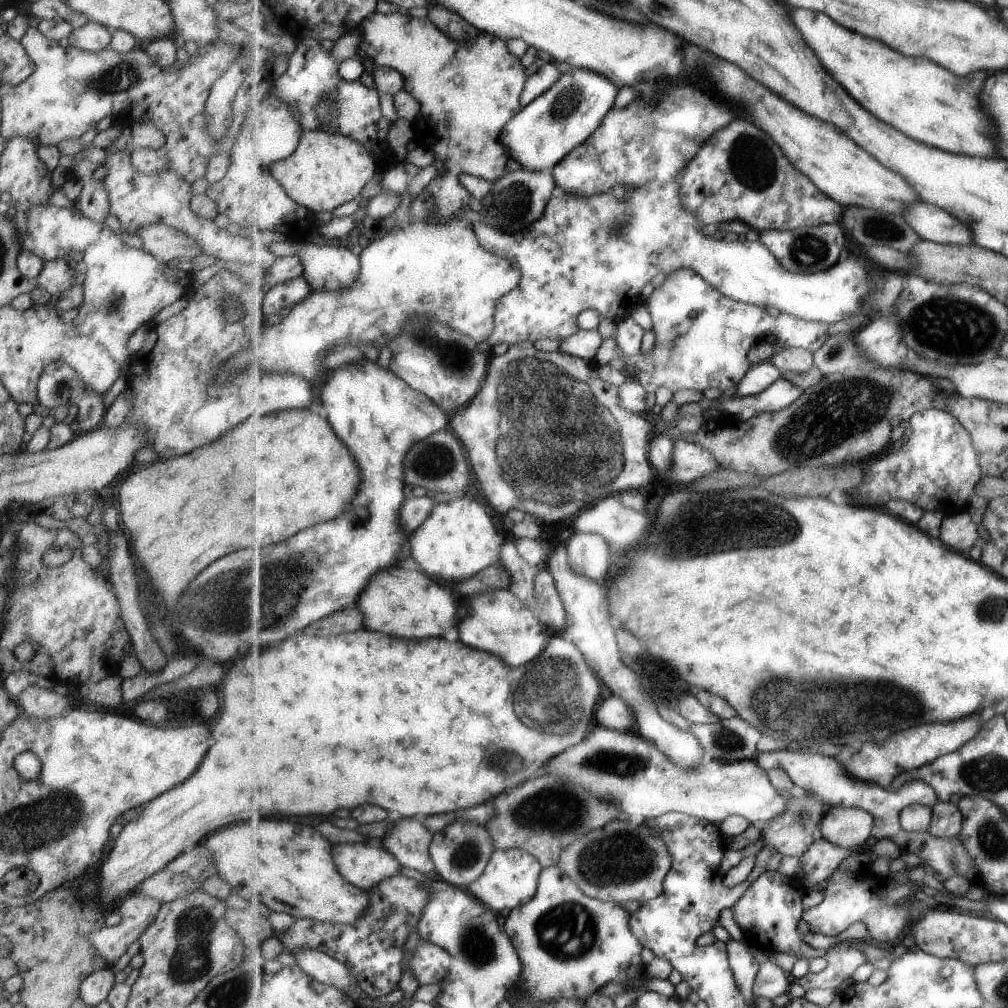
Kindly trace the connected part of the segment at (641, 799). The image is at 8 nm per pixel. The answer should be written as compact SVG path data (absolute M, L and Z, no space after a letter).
M595 726L587 742L563 752L551 762L551 766L547 766L547 770L543 770L543 774L563 774L571 780L579 780L599 798L619 802L631 819L639 821L677 811L718 826L731 815L741 815L760 825L781 817L788 807L786 798L779 794L779 789L769 781L767 772L755 758L725 762L708 761L703 756L697 765L685 769L661 754L650 739L603 726Z

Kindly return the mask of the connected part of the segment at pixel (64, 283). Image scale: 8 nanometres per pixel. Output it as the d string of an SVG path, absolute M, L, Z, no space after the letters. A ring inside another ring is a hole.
M56 258L43 262L43 266L34 282L37 287L50 295L58 295L74 284L81 284L82 280L83 274L71 270L66 259ZM73 274L75 274L75 278L73 278Z

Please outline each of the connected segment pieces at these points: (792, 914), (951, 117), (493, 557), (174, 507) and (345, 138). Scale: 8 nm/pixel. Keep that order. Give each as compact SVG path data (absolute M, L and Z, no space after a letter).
M766 870L761 876L756 876L751 886L748 886L748 889L742 894L742 897L739 898L733 907L735 909L737 924L739 924L745 933L747 944L751 947L757 947L762 951L795 953L798 954L800 958L805 957L812 959L827 954L829 948L826 949L825 952L812 948L809 944L803 942L803 938L801 938L802 934L796 932L797 924L803 919L803 913L806 909L803 899L807 893L808 888L803 884L801 879L787 876L779 870Z
M797 8L791 18L835 80L847 86L847 92L879 120L919 143L950 153L1001 158L993 122L983 106L979 110L979 90L983 92L989 72L980 70L963 78L927 58L907 58L875 38L847 30L823 12Z
M461 495L451 501L437 503L431 514L410 536L412 558L425 574L441 584L456 583L500 562L501 547L507 538L499 534L491 514L483 504Z
M283 410L283 412L267 414L263 418L247 418L241 424L237 424L233 430L229 430L223 438L219 438L217 442L213 442L209 446L191 450L189 454L183 454L183 456L177 456L177 458L153 462L150 467L129 474L121 482L117 492L119 501L117 518L119 519L119 527L126 532L127 539L133 542L131 550L134 560L137 560L137 558L141 560L147 576L151 578L150 584L153 584L153 588L159 592L165 606L173 610L178 596L182 593L183 586L187 586L187 582L199 570L203 570L209 562L213 562L215 558L229 554L233 550L245 548L245 546L269 546L269 544L283 542L283 540L291 538L293 534L309 528L309 526L315 527L315 524L319 524L319 522L327 522L327 520L341 516L345 512L345 508L349 506L349 502L357 496L359 484L361 484L361 470L359 470L351 450L343 444L343 440L335 434L331 424L323 416L319 416L311 410Z
M317 129L316 131L304 131L300 138L298 149L286 159L271 164L272 174L281 182L295 202L301 206L306 206L311 213L333 212L337 206L357 198L357 194L362 194L362 190L370 184L375 173L379 171L378 162L374 154L357 139L339 132Z

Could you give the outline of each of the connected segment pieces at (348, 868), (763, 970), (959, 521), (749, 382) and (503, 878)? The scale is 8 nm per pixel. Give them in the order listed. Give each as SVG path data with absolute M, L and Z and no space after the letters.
M337 843L332 849L342 875L363 890L374 889L386 878L401 874L402 864L386 848L367 843Z
M767 961L761 965L754 982L754 993L756 998L767 998L771 1000L780 994L787 994L793 979L783 968L777 966L773 961Z
M965 510L959 514L946 516L935 536L941 538L943 542L947 542L947 546L959 550L960 553L967 554L979 538L979 526L973 522L971 514Z
M763 361L761 364L752 365L749 372L735 387L735 395L748 397L749 395L755 396L761 394L781 379L783 373L771 361Z
M519 847L495 849L486 871L477 880L473 881L467 890L496 912L505 910L505 908L513 910L533 900L538 891L542 870L543 866L539 859Z

